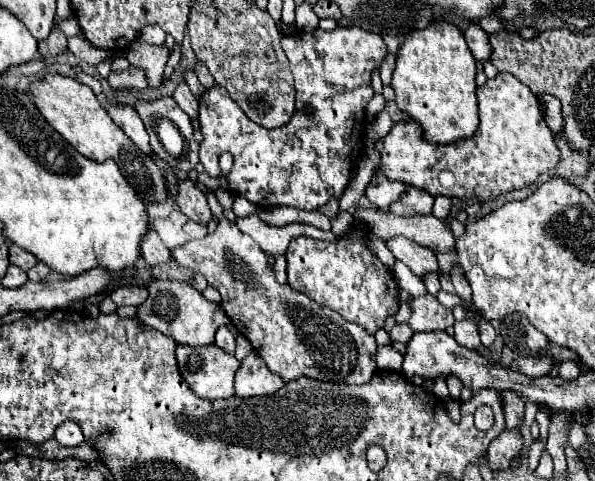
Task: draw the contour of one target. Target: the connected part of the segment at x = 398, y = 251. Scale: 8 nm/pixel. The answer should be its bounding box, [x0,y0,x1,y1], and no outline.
[384,236,438,276]

